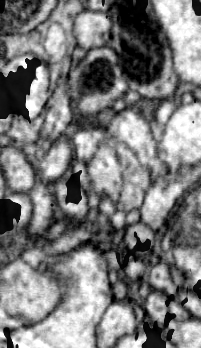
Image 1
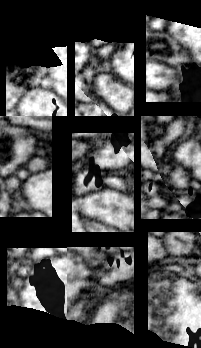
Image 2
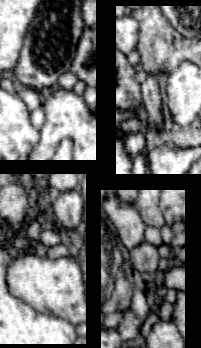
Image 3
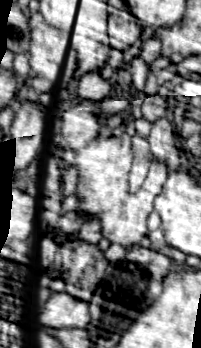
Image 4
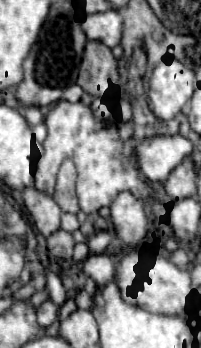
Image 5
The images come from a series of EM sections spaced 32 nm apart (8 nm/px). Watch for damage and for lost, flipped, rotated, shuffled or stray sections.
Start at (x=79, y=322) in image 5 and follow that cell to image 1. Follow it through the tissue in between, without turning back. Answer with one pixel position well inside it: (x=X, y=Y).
(x=118, y=320)

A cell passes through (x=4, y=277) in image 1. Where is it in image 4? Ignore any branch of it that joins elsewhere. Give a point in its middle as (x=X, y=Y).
(x=56, y=54)

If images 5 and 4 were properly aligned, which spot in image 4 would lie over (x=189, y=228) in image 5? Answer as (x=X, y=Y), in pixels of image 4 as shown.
(x=25, y=111)

